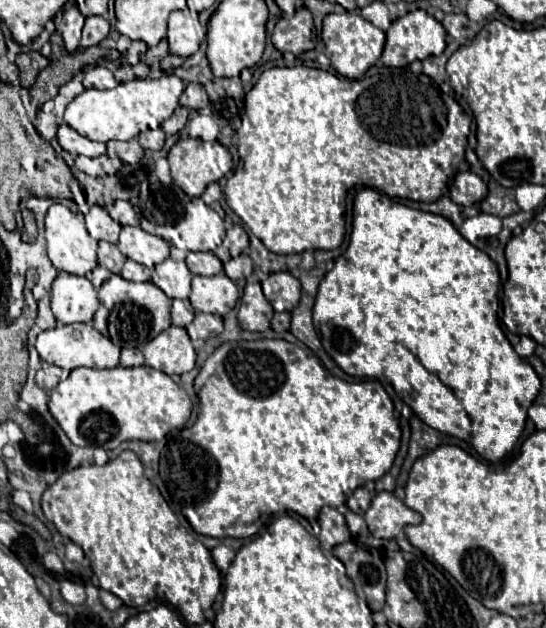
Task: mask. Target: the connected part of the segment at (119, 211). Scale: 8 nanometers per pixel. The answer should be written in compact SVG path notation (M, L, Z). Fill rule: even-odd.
M117 200L115 204L113 204L113 208L109 210L109 214L111 214L111 218L115 220L115 222L119 222L119 224L129 224L129 226L139 226L139 218L137 218L137 214L135 214L135 210L133 210L133 206L129 204L129 202L125 202L125 200Z

